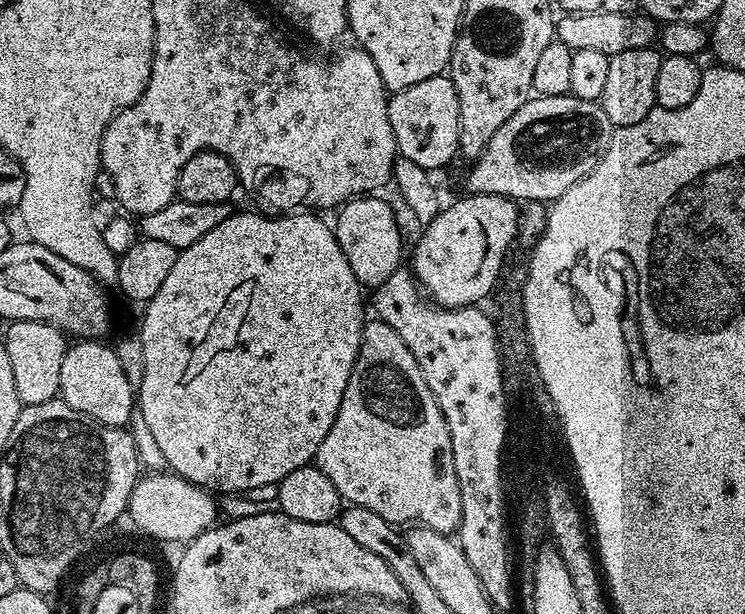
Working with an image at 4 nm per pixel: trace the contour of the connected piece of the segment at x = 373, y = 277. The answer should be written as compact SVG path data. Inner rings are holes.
M365 194L356 197L355 200L349 200L348 203L339 205L338 211L335 213L335 215L337 214L336 220L334 219L338 246L342 246L342 254L346 254L346 258L350 262L350 270L354 270L356 281L368 290L375 290L379 284L386 282L386 278L393 276L402 264L402 260L400 260L400 224L396 221L391 206L386 201L379 200L378 197L379 195L376 194Z

